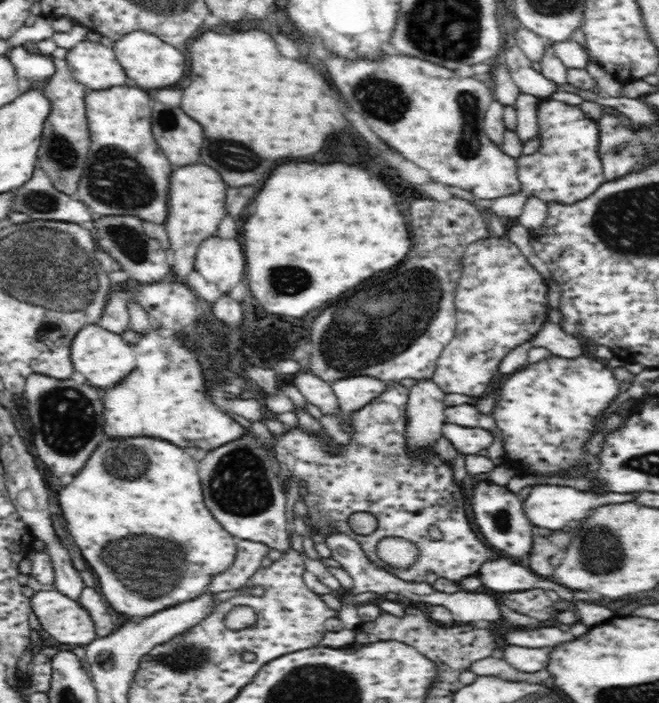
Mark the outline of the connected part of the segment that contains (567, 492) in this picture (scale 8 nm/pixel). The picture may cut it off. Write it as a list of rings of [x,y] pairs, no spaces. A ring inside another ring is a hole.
[[[534,485],[528,497],[523,500],[522,508],[524,509],[524,513],[526,513],[526,517],[530,519],[530,523],[534,526],[560,532],[568,522],[580,520],[581,517],[588,516],[596,507],[607,504],[630,502],[633,501],[636,496],[638,496],[638,492],[630,492],[630,494],[608,492],[608,496],[596,496],[596,494],[576,491],[576,488],[572,488],[572,486]]]

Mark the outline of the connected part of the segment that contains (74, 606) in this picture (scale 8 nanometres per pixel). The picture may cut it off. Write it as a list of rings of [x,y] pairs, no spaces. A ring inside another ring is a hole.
[[[43,588],[31,597],[31,609],[46,630],[60,644],[86,646],[96,639],[90,612],[56,588]]]

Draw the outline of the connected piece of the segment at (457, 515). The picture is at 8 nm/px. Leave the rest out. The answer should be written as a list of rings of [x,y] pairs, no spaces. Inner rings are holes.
[[[398,381],[389,382],[386,390],[372,400],[362,409],[354,410],[349,414],[349,426],[347,427],[351,433],[351,441],[346,445],[335,443],[328,434],[324,436],[316,436],[305,430],[294,430],[282,434],[280,438],[276,438],[274,442],[274,450],[276,450],[276,458],[280,462],[280,472],[278,478],[286,478],[288,476],[296,476],[300,480],[306,482],[308,488],[308,520],[302,524],[310,522],[310,526],[314,530],[324,530],[326,524],[334,524],[340,533],[344,533],[353,540],[356,540],[363,548],[366,557],[376,563],[378,566],[391,572],[394,576],[405,580],[406,582],[425,582],[428,571],[434,572],[440,578],[458,582],[464,576],[476,574],[482,566],[482,562],[486,562],[488,558],[496,558],[496,552],[490,550],[476,534],[472,524],[468,522],[466,516],[466,504],[464,504],[464,492],[460,486],[456,486],[452,482],[452,468],[448,464],[444,464],[436,454],[430,456],[426,460],[426,464],[418,464],[414,460],[408,458],[406,454],[406,428],[408,425],[407,409],[410,402],[410,389],[404,387]],[[354,512],[368,512],[378,521],[378,528],[372,534],[364,536],[362,534],[354,534],[352,528],[348,524],[348,518]],[[430,526],[434,526],[436,530],[440,530],[442,538],[440,540],[432,540],[430,537]],[[382,538],[404,538],[412,542],[418,547],[418,558],[412,566],[408,568],[394,568],[386,564],[376,554],[376,546]]]

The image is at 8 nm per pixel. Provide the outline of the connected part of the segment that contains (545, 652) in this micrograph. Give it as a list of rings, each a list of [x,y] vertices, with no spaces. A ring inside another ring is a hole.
[[[503,645],[503,659],[512,668],[522,672],[544,670],[549,663],[550,653],[554,646],[548,648],[526,648],[523,646]]]

